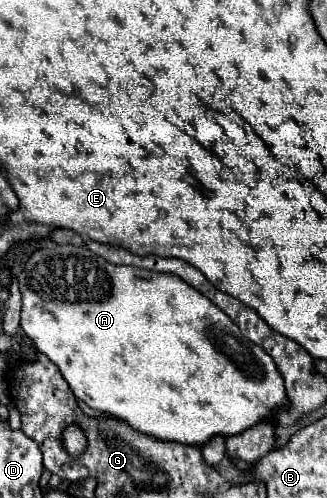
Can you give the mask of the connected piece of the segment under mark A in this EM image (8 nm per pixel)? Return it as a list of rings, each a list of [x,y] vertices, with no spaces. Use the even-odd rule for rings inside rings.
[[[56,245],[56,247],[46,247],[38,249],[30,255],[26,261],[22,273],[18,275],[18,285],[22,293],[22,331],[34,341],[34,345],[50,357],[52,363],[58,365],[62,377],[68,381],[72,393],[84,401],[88,407],[102,411],[102,413],[112,413],[118,419],[124,419],[130,423],[140,433],[152,435],[162,441],[178,441],[186,445],[206,445],[212,437],[222,435],[238,435],[248,427],[254,427],[256,423],[268,421],[274,417],[278,409],[288,409],[288,397],[286,397],[286,387],[284,379],[276,367],[272,365],[270,355],[252,343],[250,339],[242,339],[240,347],[240,329],[238,325],[224,315],[210,299],[206,299],[200,291],[184,283],[180,277],[170,275],[170,273],[156,273],[156,271],[142,271],[138,267],[126,267],[126,265],[112,265],[106,263],[106,259],[98,259],[88,247],[76,247],[76,245]]]

